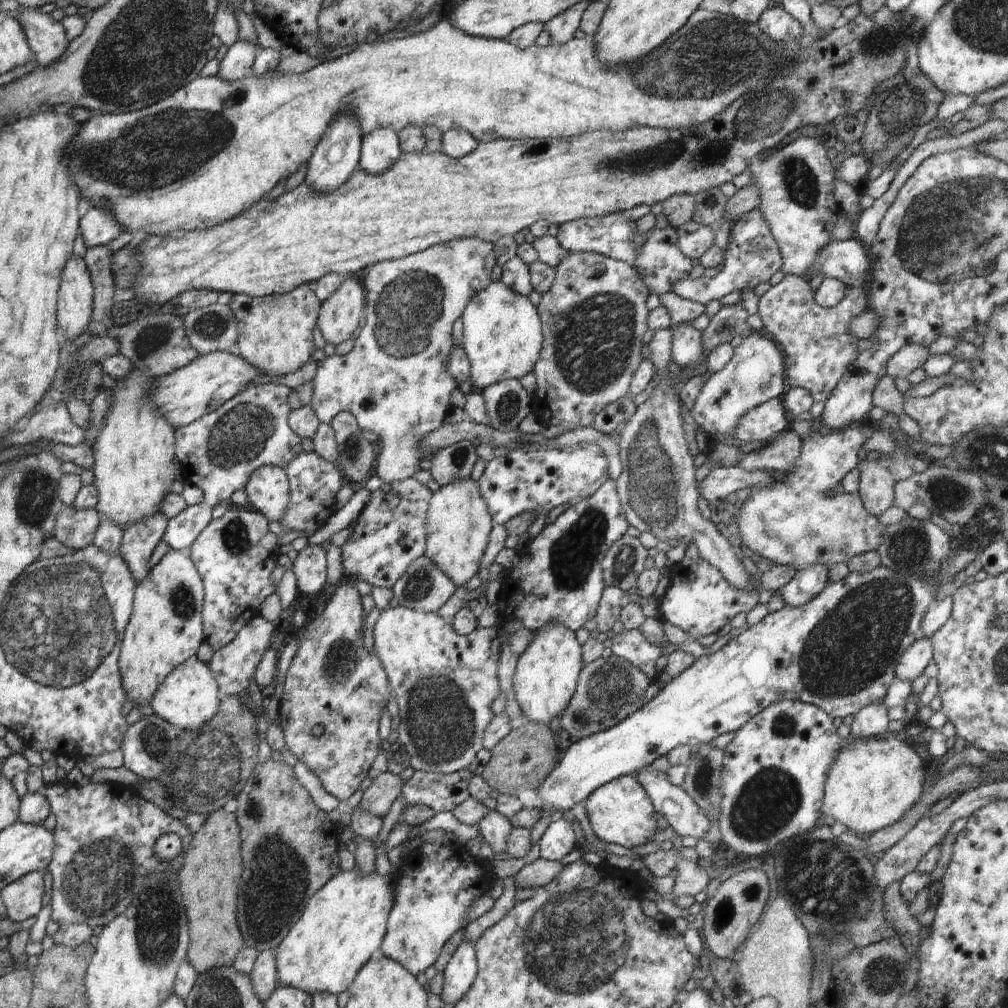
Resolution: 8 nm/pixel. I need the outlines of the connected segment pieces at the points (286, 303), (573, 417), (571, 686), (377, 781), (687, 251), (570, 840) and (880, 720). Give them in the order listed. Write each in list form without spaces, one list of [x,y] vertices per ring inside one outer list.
[[[307,284],[283,295],[251,297],[233,294],[227,304],[238,321],[238,352],[260,375],[282,377],[308,363],[315,350],[312,332],[321,302]]]
[[[572,253],[555,270],[555,279],[537,304],[542,321],[543,343],[534,367],[537,391],[532,411],[544,426],[560,426],[563,432],[590,427],[597,414],[615,400],[630,395],[633,374],[642,360],[642,336],[649,329],[650,311],[646,307],[649,292],[635,268],[596,253]]]
[[[559,622],[548,623],[536,631],[532,642],[520,655],[513,677],[515,697],[525,722],[548,727],[554,718],[562,716],[577,689],[583,666],[583,652],[575,632]]]
[[[384,771],[374,778],[371,785],[363,790],[363,797],[357,806],[361,811],[384,817],[388,814],[390,806],[401,793],[403,781],[398,775]]]
[[[694,221],[683,224],[676,232],[679,249],[695,263],[714,244],[714,229]]]
[[[555,817],[540,838],[540,857],[549,861],[560,861],[570,852],[576,852],[578,844],[572,823]]]
[[[868,705],[855,714],[850,726],[852,739],[878,738],[888,732],[888,722],[891,718],[888,708],[882,705]]]

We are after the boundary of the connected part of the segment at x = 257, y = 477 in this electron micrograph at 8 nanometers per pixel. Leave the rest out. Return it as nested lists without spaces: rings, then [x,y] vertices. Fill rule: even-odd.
[[[261,466],[251,474],[246,491],[250,509],[260,511],[269,522],[280,522],[291,499],[287,472],[283,468]]]

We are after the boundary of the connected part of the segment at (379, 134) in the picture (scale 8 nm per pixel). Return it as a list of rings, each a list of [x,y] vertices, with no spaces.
[[[382,127],[362,139],[358,168],[371,175],[379,175],[394,166],[402,155],[397,132],[390,127]]]

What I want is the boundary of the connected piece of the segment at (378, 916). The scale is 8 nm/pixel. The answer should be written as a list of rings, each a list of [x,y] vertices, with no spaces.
[[[357,867],[352,869],[351,871],[344,872],[336,872],[334,876],[323,886],[320,887],[320,890],[317,890],[307,902],[306,908],[300,917],[300,920],[292,926],[292,928],[288,931],[286,938],[280,942],[280,944],[275,948],[274,954],[276,958],[276,970],[278,982],[281,983],[282,987],[294,987],[296,989],[300,989],[305,993],[308,993],[312,996],[314,993],[328,993],[334,996],[340,994],[340,992],[344,992],[344,990],[348,990],[351,986],[351,982],[354,980],[354,977],[357,975],[357,972],[372,958],[374,958],[380,951],[381,944],[387,929],[388,925],[388,915],[392,910],[394,904],[394,893],[395,886],[391,883],[391,878],[384,877],[382,875],[376,874],[375,872],[372,874],[364,874]]]

